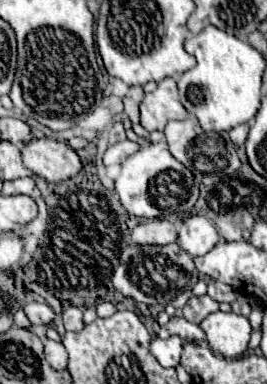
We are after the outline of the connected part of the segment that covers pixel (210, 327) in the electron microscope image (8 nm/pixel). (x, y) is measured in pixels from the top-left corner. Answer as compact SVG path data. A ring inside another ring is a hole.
M215 311L203 319L201 329L207 335L211 349L223 357L241 357L249 347L251 325L249 319L237 313Z

